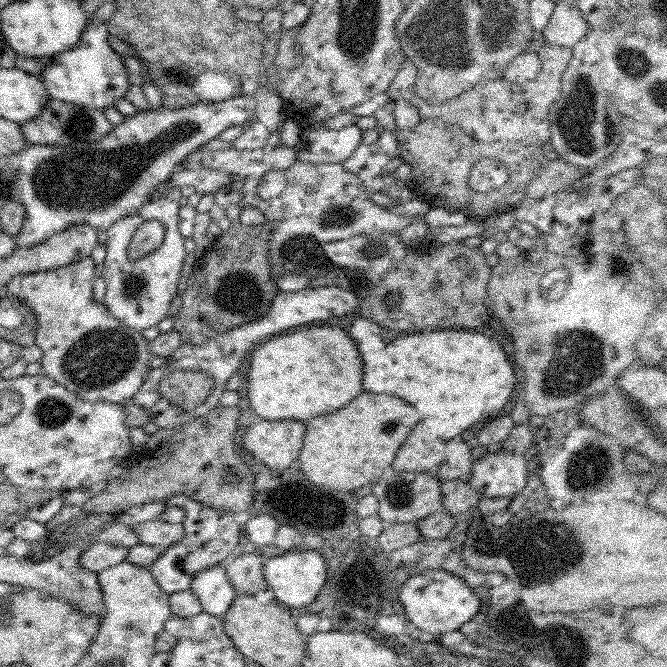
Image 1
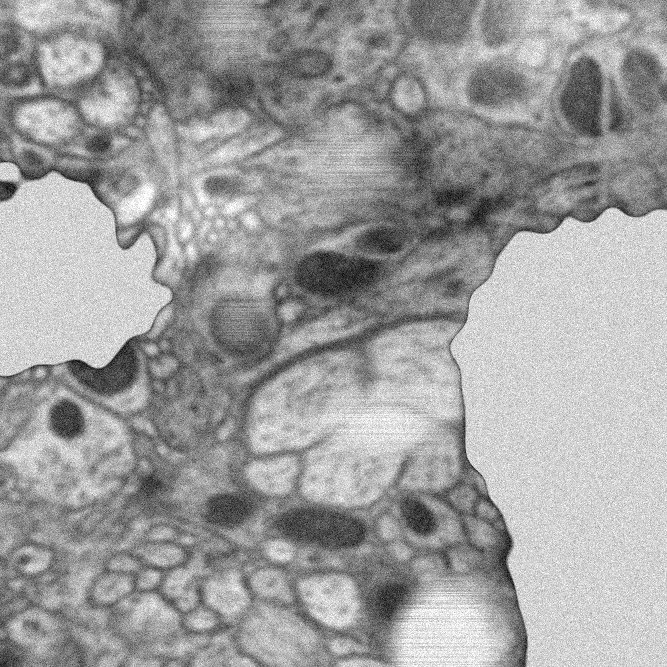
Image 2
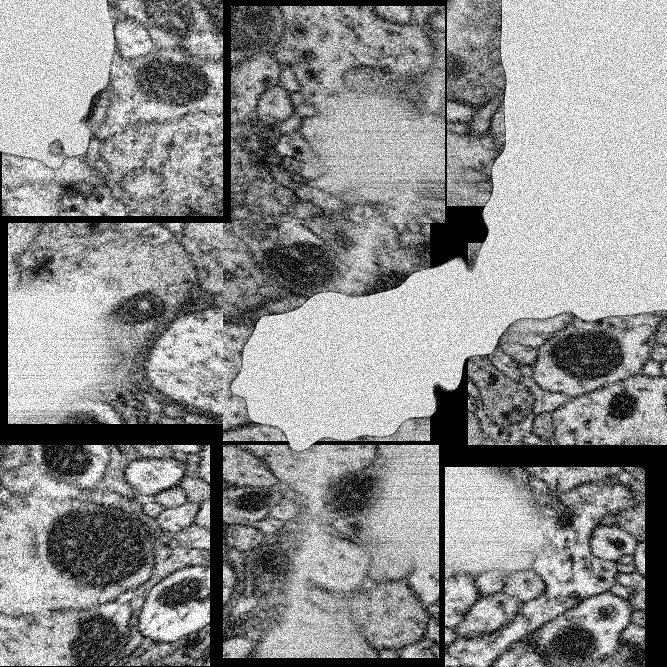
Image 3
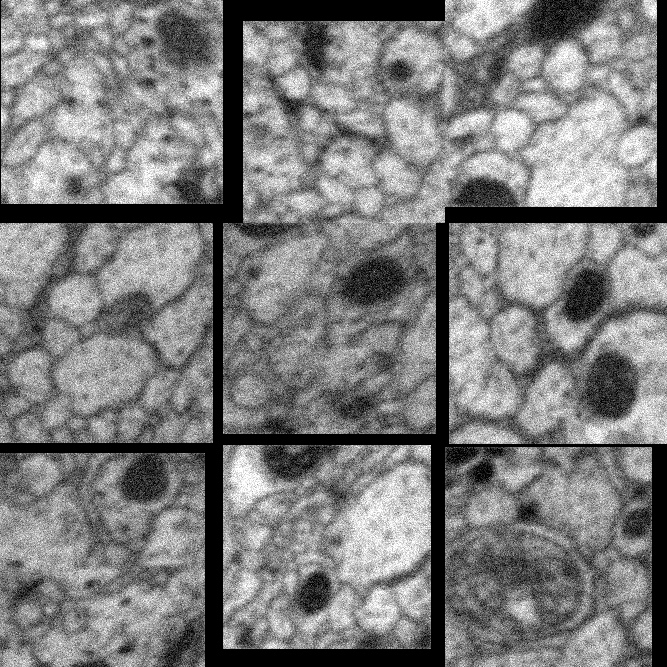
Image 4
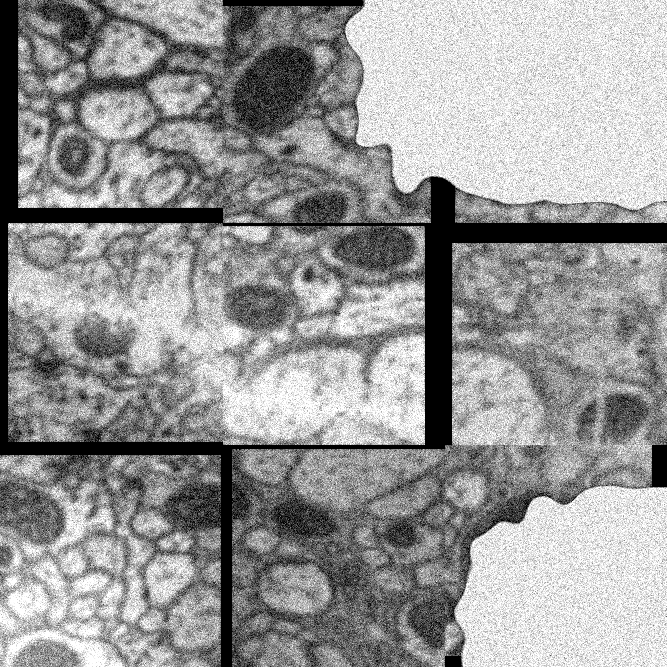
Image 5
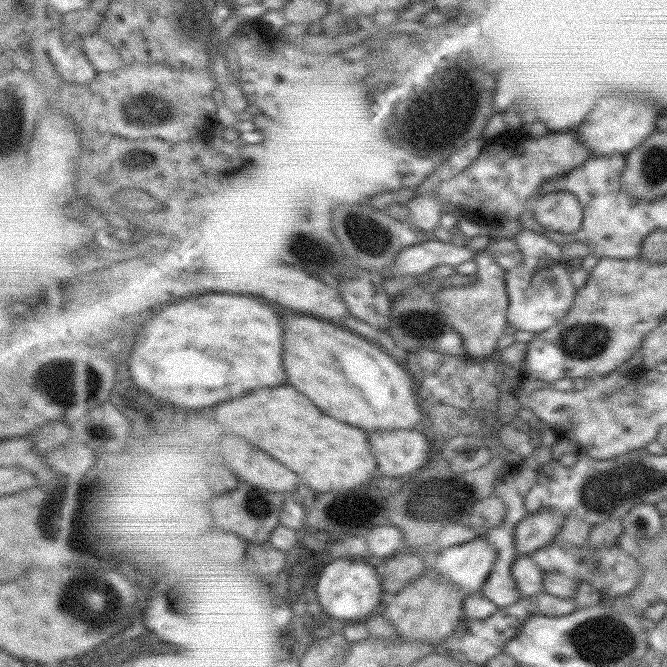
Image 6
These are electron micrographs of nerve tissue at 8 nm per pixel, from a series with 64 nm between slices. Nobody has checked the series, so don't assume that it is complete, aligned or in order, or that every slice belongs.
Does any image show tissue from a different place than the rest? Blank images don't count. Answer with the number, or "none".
4

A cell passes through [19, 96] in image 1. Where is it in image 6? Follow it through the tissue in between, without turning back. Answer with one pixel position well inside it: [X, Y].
[614, 123]

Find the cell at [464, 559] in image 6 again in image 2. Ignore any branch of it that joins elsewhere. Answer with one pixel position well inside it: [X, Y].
[222, 592]

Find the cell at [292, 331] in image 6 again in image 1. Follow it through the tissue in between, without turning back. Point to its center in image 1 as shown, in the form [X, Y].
[303, 375]

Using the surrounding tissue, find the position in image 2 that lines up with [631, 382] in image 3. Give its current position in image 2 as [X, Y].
[60, 391]

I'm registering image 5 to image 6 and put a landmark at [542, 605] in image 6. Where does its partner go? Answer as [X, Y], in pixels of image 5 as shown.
[99, 627]

